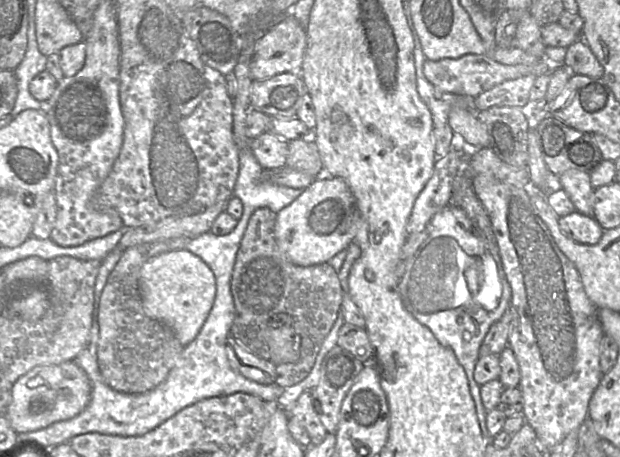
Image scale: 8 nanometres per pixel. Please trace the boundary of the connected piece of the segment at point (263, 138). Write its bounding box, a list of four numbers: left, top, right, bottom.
[250,130,288,170]

